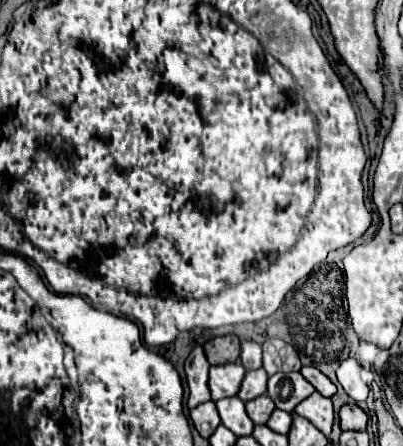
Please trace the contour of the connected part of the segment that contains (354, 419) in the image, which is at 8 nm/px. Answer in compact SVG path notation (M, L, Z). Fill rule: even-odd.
M345 404L339 412L341 430L365 430L367 428L367 414L357 404Z

